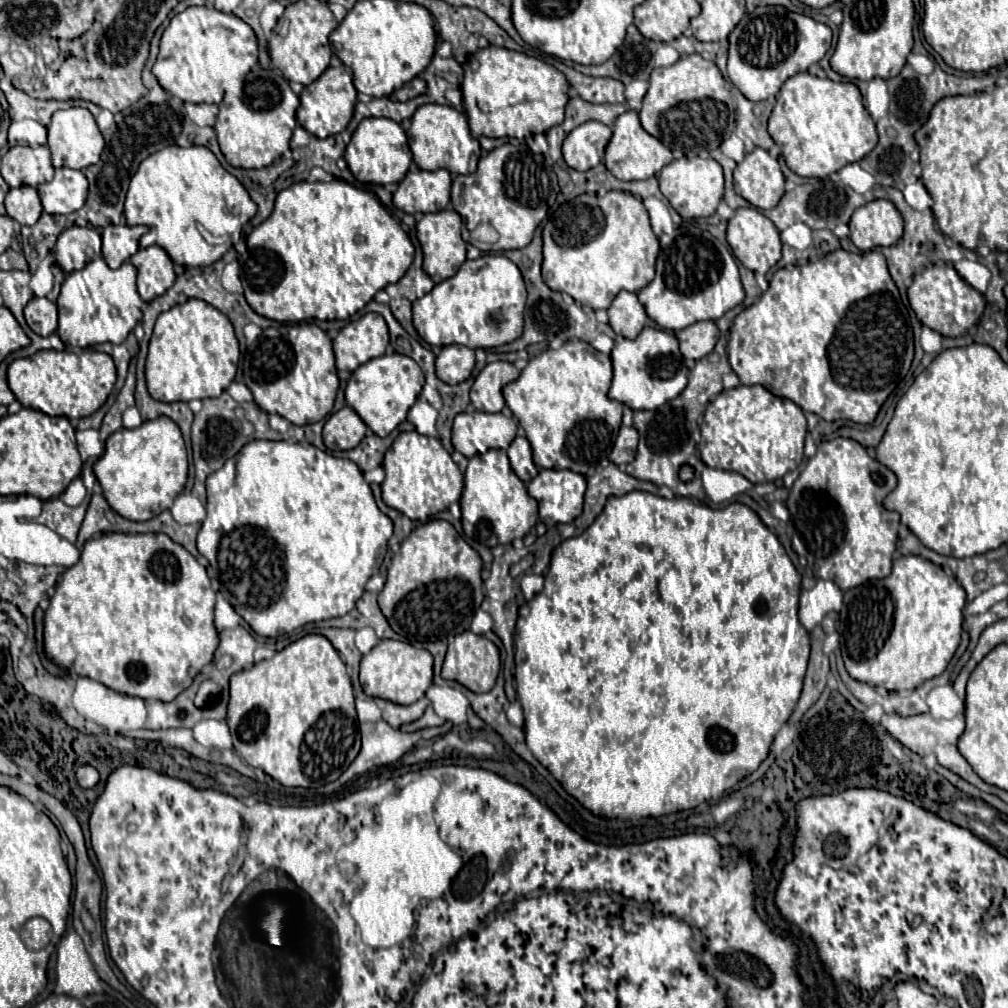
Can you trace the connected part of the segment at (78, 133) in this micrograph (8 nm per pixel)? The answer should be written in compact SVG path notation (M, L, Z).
M69 108L63 112L55 112L47 130L49 130L49 148L51 148L51 158L53 158L55 168L67 166L67 168L83 170L87 166L99 162L105 142L103 142L103 136L95 124L95 118L91 116L89 110Z

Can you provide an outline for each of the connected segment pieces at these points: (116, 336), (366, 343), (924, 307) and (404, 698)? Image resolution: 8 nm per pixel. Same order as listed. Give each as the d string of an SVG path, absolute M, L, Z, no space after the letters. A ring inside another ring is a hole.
M103 258L89 262L83 270L71 272L57 298L59 308L59 338L73 348L89 348L95 344L111 342L123 344L129 332L141 322L143 300L135 286L137 270L131 262L111 270Z
M365 314L349 322L333 340L337 370L355 372L361 364L383 356L389 344L389 330L379 314Z
M951 264L931 266L925 272L915 274L913 284L907 290L907 296L913 312L925 326L939 332L941 336L951 336L951 338L963 336L969 328L973 328L985 310L983 294L965 284L965 280L955 272Z
M379 640L379 644L367 656L361 658L359 680L367 696L407 706L423 698L429 684L433 682L433 656L427 650L413 648L407 642Z

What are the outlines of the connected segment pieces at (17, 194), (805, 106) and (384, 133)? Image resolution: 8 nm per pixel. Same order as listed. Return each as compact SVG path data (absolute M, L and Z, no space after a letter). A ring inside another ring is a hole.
M31 186L9 190L5 198L5 208L7 208L7 214L13 220L17 220L21 226L33 226L43 214L37 188L31 188Z
M809 72L795 74L783 84L773 114L769 118L769 134L775 140L775 144L781 148L787 166L803 178L825 178L841 170L845 164L859 162L877 144L875 120L865 110L859 88L853 82L833 82L829 78L811 76Z
M367 118L353 132L353 138L345 150L345 162L359 182L393 184L403 180L413 162L413 156L409 150L407 134L401 124L387 118Z

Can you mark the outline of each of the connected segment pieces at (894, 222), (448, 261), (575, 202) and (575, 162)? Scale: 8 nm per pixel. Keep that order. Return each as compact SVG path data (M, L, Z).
M871 200L853 212L849 228L851 242L867 252L877 246L895 246L903 236L905 220L893 202Z
M441 210L441 212L433 212L433 214L425 214L419 222L417 222L417 238L421 242L423 248L423 270L431 276L431 278L451 278L457 274L459 266L465 262L465 242L461 238L461 216L455 210Z
M607 192L605 196L577 196L559 206L543 228L543 278L559 292L567 292L585 308L609 308L617 292L639 292L655 276L659 240L649 224L649 214L639 198L629 192Z
M585 122L577 126L563 142L563 158L573 170L595 168L613 136L613 130L601 122Z

